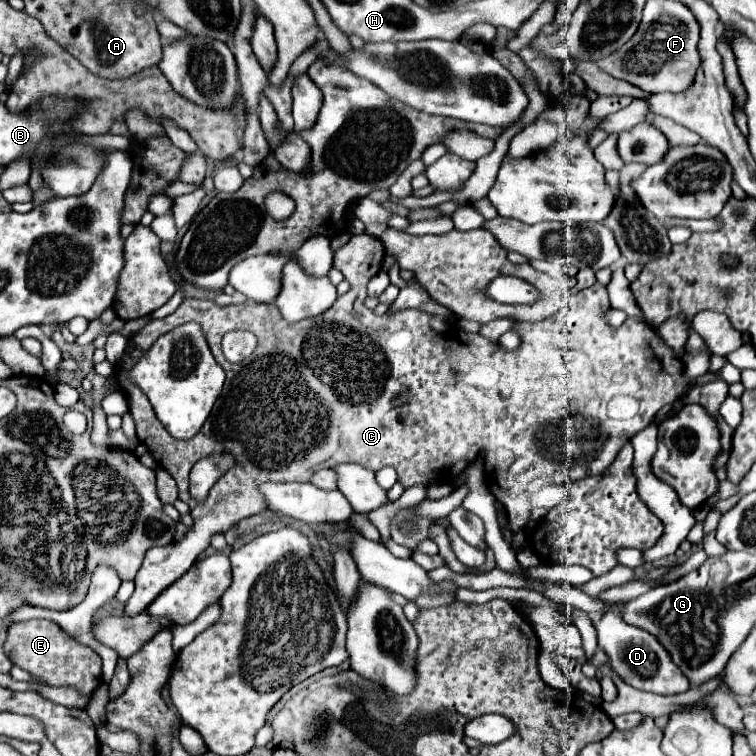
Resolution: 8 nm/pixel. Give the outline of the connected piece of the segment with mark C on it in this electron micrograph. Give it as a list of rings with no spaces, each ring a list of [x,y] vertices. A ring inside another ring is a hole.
[[[367,233],[353,235],[349,243],[335,253],[333,261],[333,267],[337,267],[345,275],[345,281],[349,281],[351,289],[345,295],[341,295],[329,307],[329,311],[297,323],[287,323],[277,311],[275,303],[247,301],[241,305],[219,307],[207,299],[185,299],[173,315],[165,319],[151,319],[139,333],[135,333],[129,339],[127,351],[115,363],[115,375],[119,379],[121,389],[125,391],[129,413],[135,419],[137,437],[149,447],[155,461],[173,475],[179,487],[179,499],[189,503],[195,523],[181,541],[175,541],[169,547],[153,547],[147,551],[145,561],[135,577],[135,591],[131,599],[125,603],[125,615],[143,613],[161,591],[165,591],[181,575],[185,575],[193,567],[197,557],[209,547],[213,533],[225,533],[241,519],[265,511],[265,499],[259,493],[261,483],[303,483],[309,481],[317,469],[335,467],[339,463],[359,463],[373,471],[379,471],[381,467],[389,465],[399,475],[399,483],[405,489],[409,489],[419,483],[455,481],[461,475],[461,471],[478,457],[479,452],[487,448],[487,487],[491,489],[495,499],[505,507],[512,532],[517,532],[527,525],[525,532],[531,533],[529,541],[533,547],[533,533],[545,523],[545,517],[551,509],[536,507],[531,512],[529,497],[541,487],[549,485],[569,485],[571,491],[571,485],[575,481],[581,481],[587,475],[601,475],[619,455],[621,447],[627,441],[631,441],[631,437],[637,435],[637,431],[645,429],[655,419],[661,407],[675,403],[679,397],[687,393],[689,387],[693,387],[683,375],[681,361],[657,337],[651,325],[641,323],[633,317],[629,317],[619,329],[607,323],[605,313],[613,307],[609,303],[607,287],[601,283],[595,283],[593,287],[573,293],[567,299],[567,305],[549,319],[529,324],[517,321],[513,325],[513,331],[519,333],[521,344],[515,351],[505,351],[503,347],[491,343],[479,333],[459,331],[462,329],[447,325],[447,321],[419,309],[405,309],[385,315],[375,315],[371,309],[365,311],[363,301],[367,283],[381,271],[383,259],[385,247],[377,237],[371,237]],[[189,321],[201,325],[213,357],[227,373],[227,381],[223,385],[221,397],[213,407],[213,413],[209,415],[201,431],[193,439],[179,441],[171,439],[171,435],[163,429],[163,423],[159,423],[159,419],[155,417],[155,411],[147,395],[135,383],[127,381],[127,373],[131,371],[133,363],[141,355],[145,355],[145,351],[161,335]],[[233,329],[253,331],[259,339],[259,347],[255,349],[255,353],[237,365],[229,363],[221,350],[223,336]],[[313,369],[321,369],[321,379]],[[493,440],[496,440],[496,449],[495,445],[488,447]],[[221,451],[229,451],[235,455],[235,467],[231,467],[211,487],[205,501],[193,499],[189,495],[191,467],[199,459]]]

